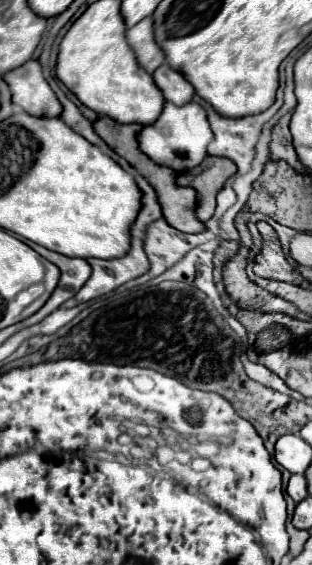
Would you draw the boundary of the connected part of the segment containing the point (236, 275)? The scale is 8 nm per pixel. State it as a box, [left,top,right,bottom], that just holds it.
[224,250,254,310]

